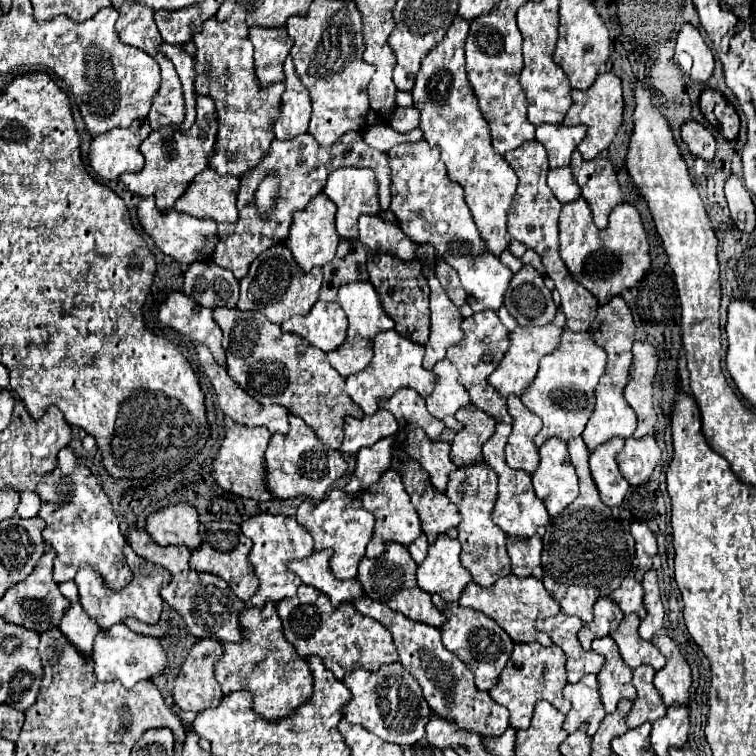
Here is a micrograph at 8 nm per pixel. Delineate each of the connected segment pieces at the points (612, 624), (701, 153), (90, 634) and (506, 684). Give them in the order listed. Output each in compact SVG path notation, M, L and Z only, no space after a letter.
M599 598L593 606L593 620L589 624L583 624L583 628L579 630L579 642L585 650L591 648L591 642L595 638L603 638L607 636L611 630L615 630L619 626L619 622L623 620L623 612L621 608L609 598Z
M685 122L681 126L681 138L689 146L689 152L707 162L715 156L715 138L713 134L699 122Z
M71 602L71 610L63 614L59 628L73 646L77 646L85 654L91 654L93 640L95 640L99 628L91 622L91 618L85 614L85 610L79 608L79 602Z
M515 644L513 652L509 656L509 662L505 664L505 670L501 670L501 674L497 678L497 686L493 686L493 690L489 690L489 696L511 712L509 724L519 730L519 728L527 728L531 724L531 714L539 700L547 700L557 710L567 714L571 704L561 694L565 684L567 684L565 654L561 652L561 648L557 648L557 646L543 648L537 644Z

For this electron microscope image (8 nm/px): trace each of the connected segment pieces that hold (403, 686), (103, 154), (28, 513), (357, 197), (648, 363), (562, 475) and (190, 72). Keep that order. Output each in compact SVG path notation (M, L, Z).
M393 662L389 666L381 666L377 672L355 670L343 678L343 684L351 690L351 702L343 706L343 718L365 726L375 736L385 742L393 742L399 746L411 746L419 742L425 734L425 724L429 722L431 708L425 702L417 680L399 664Z
M141 118L127 128L113 128L95 136L89 148L91 168L105 180L117 180L123 172L139 172L145 162L139 144L149 132L149 120Z
M21 492L21 504L19 504L19 508L17 508L17 514L21 516L21 518L33 518L33 516L37 516L37 512L39 512L39 496L35 494L35 492Z
M339 168L327 178L323 192L337 204L337 232L343 240L357 240L357 218L361 214L379 214L379 196L375 174L369 168Z
M635 342L629 384L625 386L625 400L635 410L639 420L633 438L651 434L657 422L657 414L653 408L653 384L657 368L659 368L657 350L649 342Z
M549 438L541 448L539 468L531 474L535 494L543 500L547 512L557 516L579 494L579 480L569 462L567 444L559 438Z
M161 42L159 46L161 54L165 54L165 58L169 58L177 70L177 76L181 78L183 84L183 100L185 100L185 122L181 122L181 128L189 130L195 122L195 90L193 90L193 78L195 78L195 70L193 70L193 58L189 54L185 54L179 46Z

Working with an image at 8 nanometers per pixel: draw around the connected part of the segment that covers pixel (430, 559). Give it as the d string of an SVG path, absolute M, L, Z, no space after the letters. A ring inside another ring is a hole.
M447 534L429 544L425 560L417 566L417 584L425 592L439 594L447 602L459 600L463 588L471 582L469 570L461 566L459 552L461 544Z

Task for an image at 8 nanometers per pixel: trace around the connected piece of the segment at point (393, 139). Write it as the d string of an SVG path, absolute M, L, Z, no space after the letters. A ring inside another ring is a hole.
M367 126L363 132L361 132L363 140L375 148L375 150L381 150L381 152L387 152L391 150L395 144L401 144L401 142L417 142L423 138L423 130L421 128L415 128L407 134L399 134L395 132L391 126Z

